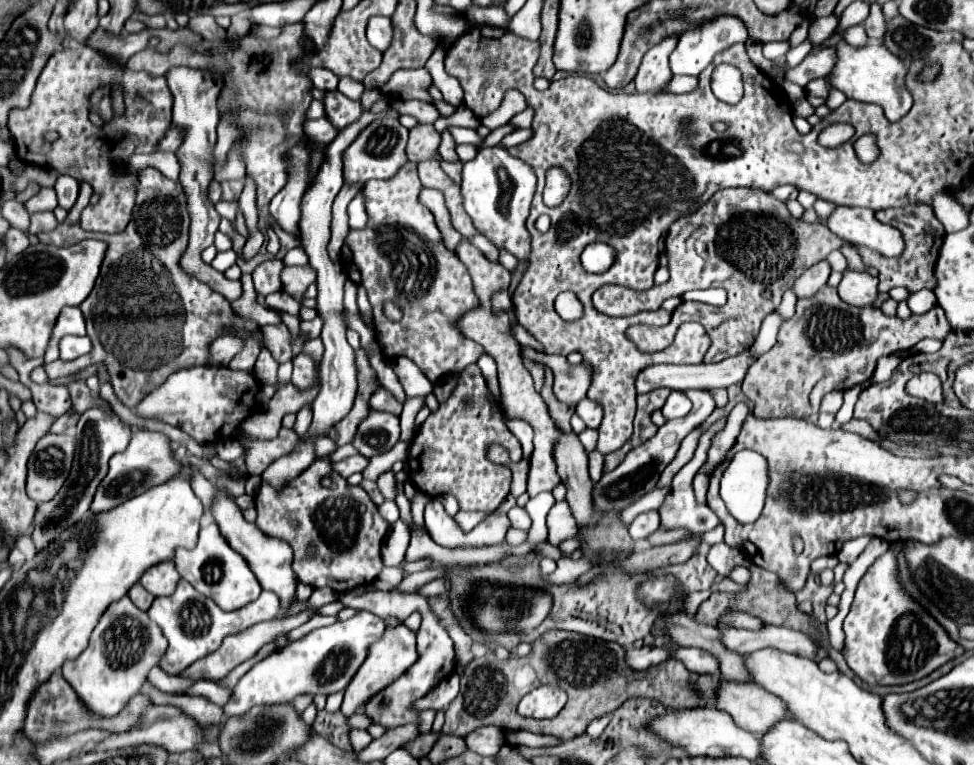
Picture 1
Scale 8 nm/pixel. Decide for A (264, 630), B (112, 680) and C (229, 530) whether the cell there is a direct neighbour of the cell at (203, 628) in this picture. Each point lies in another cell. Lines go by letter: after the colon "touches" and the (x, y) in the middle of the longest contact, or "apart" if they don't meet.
A: touches (223, 641)
B: touches (161, 632)
C: touches (279, 600)

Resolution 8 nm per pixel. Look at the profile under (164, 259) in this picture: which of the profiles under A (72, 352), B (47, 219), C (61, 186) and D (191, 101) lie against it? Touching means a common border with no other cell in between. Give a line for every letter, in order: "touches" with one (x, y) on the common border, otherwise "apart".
A: touches (84, 354)
B: touches (47, 231)
C: touches (76, 198)
D: touches (186, 250)

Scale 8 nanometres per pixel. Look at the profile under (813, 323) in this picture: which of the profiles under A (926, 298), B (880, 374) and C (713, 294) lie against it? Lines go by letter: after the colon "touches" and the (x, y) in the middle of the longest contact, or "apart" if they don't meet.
A: touches (924, 312)
B: touches (882, 356)
C: apart

